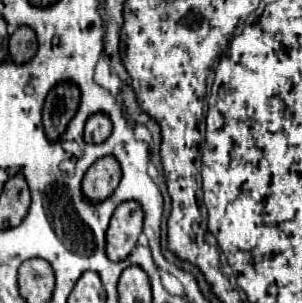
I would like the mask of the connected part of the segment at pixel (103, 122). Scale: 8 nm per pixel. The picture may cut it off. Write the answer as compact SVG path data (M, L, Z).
M97 113L85 123L85 143L103 143L111 135L111 121L107 115Z

